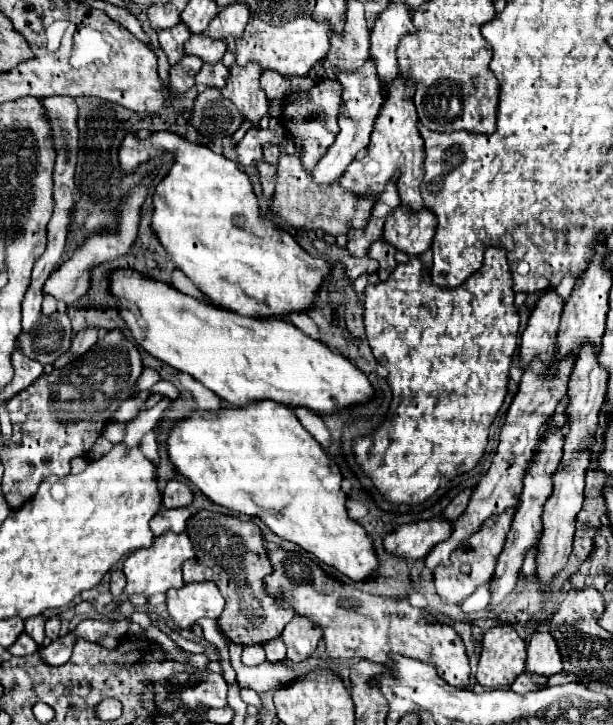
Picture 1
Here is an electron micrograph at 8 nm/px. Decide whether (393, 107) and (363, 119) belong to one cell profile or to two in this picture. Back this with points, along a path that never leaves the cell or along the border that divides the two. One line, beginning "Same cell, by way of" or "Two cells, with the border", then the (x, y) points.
Two cells, with the border (367, 148), (371, 133), (373, 132), (375, 119), (385, 102), (384, 91)

